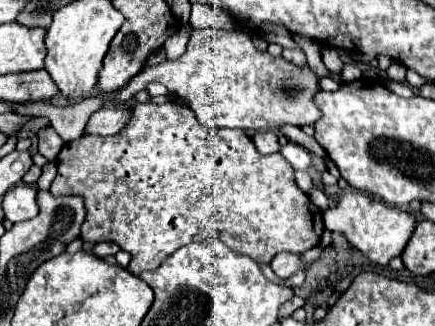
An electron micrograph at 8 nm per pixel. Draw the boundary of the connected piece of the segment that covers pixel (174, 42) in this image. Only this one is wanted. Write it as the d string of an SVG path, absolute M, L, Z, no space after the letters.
M182 28L178 34L170 36L166 42L164 42L164 48L166 48L166 54L170 60L178 60L184 50L186 50L186 42L188 42L188 32L186 28Z

